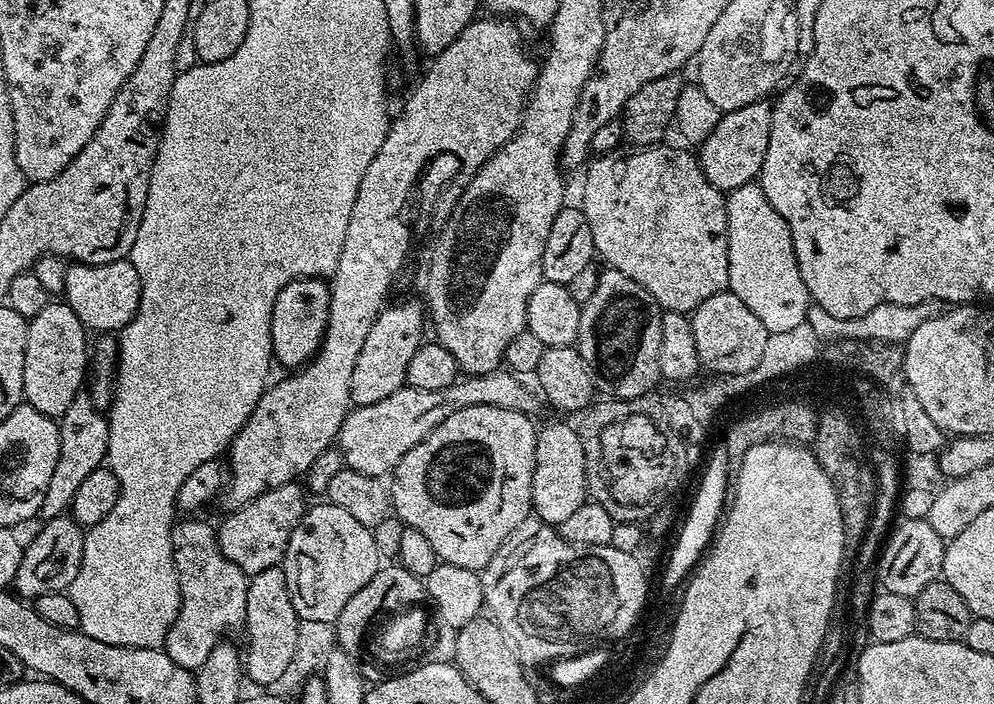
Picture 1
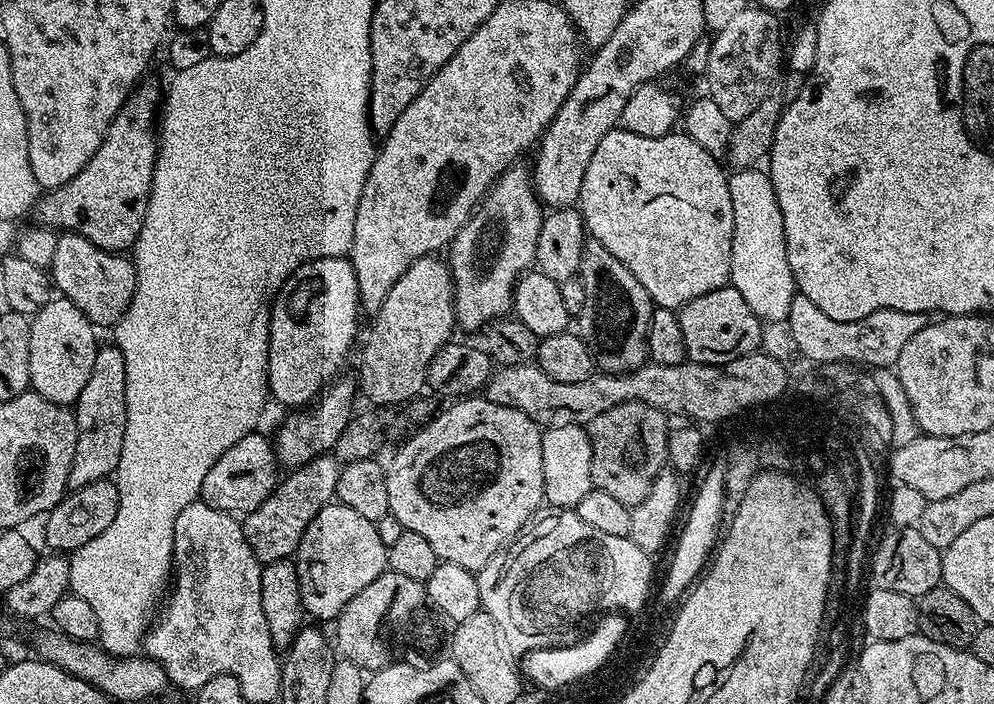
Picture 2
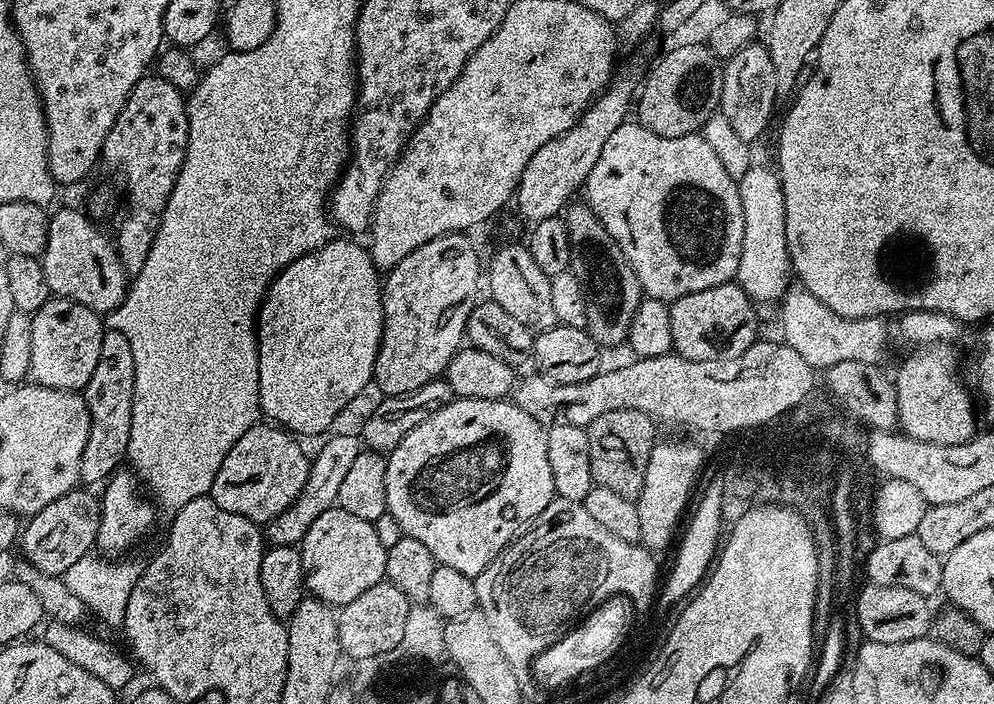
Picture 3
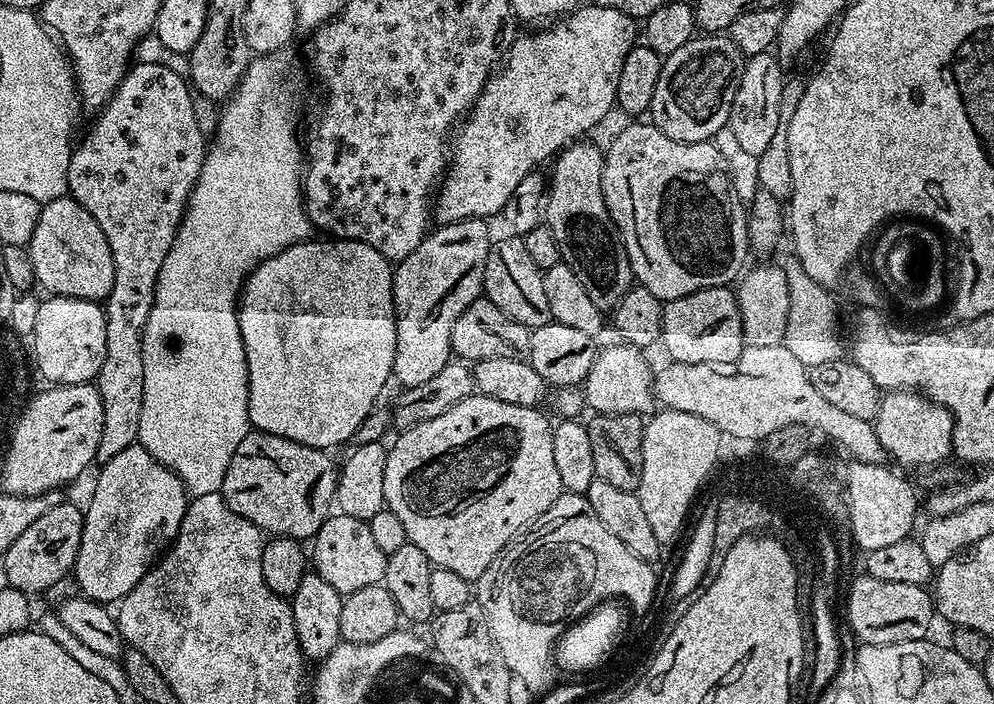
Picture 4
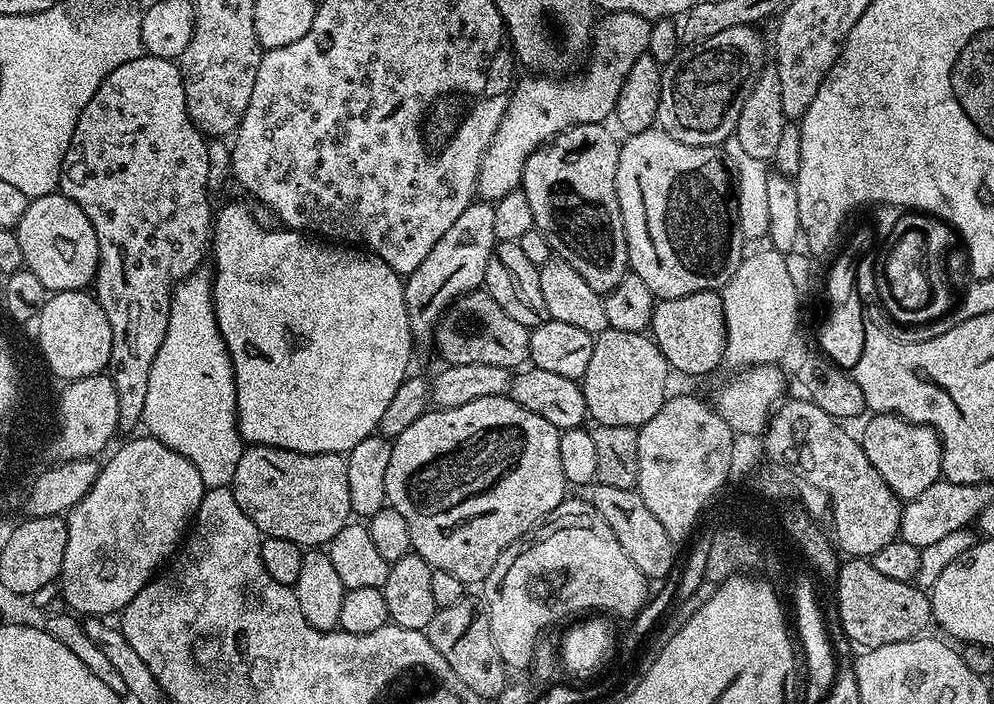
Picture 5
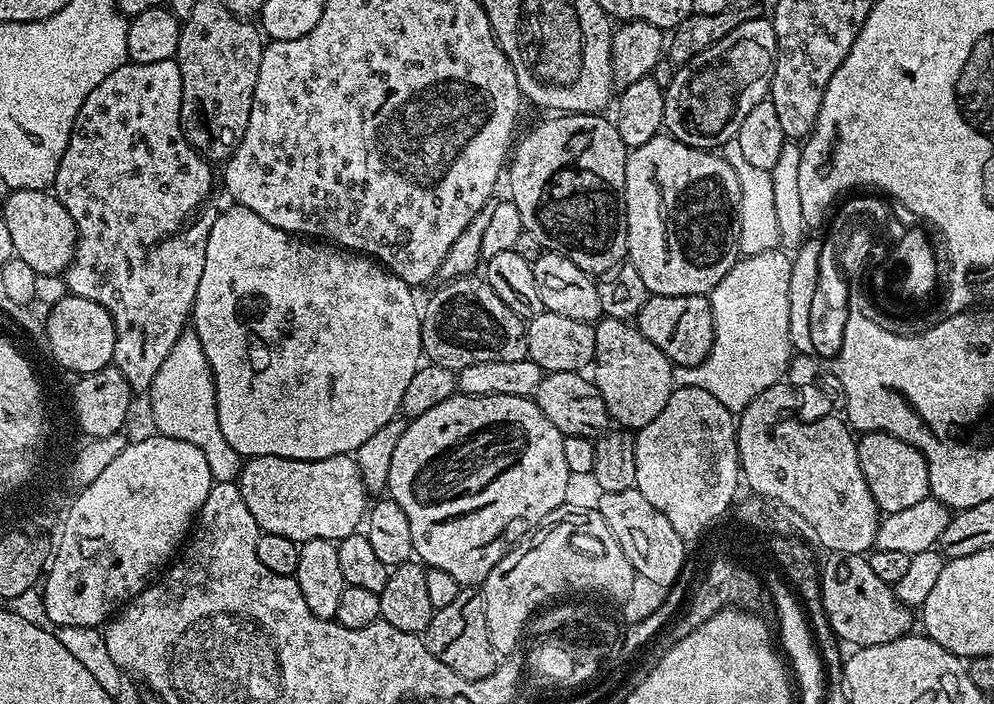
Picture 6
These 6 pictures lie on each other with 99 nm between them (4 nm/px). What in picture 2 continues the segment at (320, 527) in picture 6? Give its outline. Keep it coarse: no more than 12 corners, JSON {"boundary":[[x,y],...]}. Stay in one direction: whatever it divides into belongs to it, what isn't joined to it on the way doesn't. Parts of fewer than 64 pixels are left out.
{"boundary":[[259,431],[234,442],[202,478],[200,499],[247,514],[278,483]]}

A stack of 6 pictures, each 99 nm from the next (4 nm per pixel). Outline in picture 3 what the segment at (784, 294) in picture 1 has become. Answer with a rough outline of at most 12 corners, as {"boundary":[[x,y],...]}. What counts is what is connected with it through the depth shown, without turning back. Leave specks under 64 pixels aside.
{"boundary":[[775,167],[738,181],[742,258],[753,301],[779,301],[793,275]]}

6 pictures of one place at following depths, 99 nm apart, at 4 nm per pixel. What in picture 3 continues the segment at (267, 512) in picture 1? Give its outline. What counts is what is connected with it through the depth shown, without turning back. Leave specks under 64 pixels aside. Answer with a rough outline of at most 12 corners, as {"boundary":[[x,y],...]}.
{"boundary":[[329,435],[311,457],[304,493],[266,526],[296,546],[333,507],[360,436]]}

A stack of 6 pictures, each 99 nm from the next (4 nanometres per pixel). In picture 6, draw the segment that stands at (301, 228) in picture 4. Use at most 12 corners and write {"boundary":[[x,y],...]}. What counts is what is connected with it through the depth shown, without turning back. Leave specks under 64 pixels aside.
{"boundary":[[195,330],[174,342],[151,396],[159,435],[198,446],[215,483],[242,457],[219,429],[215,378]]}

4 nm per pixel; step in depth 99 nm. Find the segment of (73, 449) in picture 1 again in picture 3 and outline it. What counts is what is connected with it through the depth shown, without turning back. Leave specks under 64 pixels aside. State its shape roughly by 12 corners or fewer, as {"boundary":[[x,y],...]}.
{"boundary":[[105,331],[82,395],[80,479],[107,481],[130,446],[134,354]]}

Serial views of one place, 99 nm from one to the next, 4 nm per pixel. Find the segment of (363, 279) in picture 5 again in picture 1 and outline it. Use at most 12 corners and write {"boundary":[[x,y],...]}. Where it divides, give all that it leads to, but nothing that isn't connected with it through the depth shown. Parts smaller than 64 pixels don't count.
{"boundary":[[306,276],[272,311],[272,354],[284,370],[315,356],[331,291]]}

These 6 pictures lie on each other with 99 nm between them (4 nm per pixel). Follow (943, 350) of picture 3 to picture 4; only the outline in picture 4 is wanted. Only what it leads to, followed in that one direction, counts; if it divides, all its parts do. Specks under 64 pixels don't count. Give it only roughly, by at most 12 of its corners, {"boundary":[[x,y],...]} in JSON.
{"boundary":[[915,390],[883,393],[878,442],[901,469],[940,464],[952,416]]}

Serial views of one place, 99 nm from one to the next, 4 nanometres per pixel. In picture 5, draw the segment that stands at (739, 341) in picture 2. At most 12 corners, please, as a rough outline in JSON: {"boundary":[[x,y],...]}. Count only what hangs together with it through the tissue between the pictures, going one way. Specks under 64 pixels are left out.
{"boundary":[[719,291],[657,299],[650,336],[669,369],[725,363]]}

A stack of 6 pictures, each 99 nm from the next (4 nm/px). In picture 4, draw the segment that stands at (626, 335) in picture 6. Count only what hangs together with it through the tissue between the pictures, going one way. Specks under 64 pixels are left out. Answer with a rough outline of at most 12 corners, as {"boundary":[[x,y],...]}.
{"boundary":[[601,349],[582,385],[591,411],[642,416],[655,405],[645,353]]}

